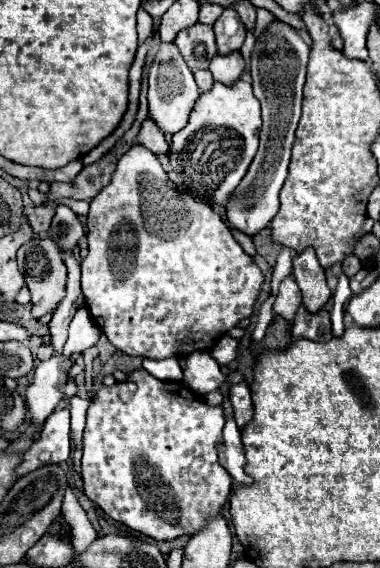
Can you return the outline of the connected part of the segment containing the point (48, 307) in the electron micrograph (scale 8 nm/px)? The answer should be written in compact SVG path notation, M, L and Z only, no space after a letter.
M34 237L34 239L26 241L18 249L18 267L26 279L26 285L32 295L32 315L36 319L40 319L46 313L52 313L64 297L64 285L66 285L66 265L62 261L62 253L60 253L58 245L50 237L44 237L44 239Z

